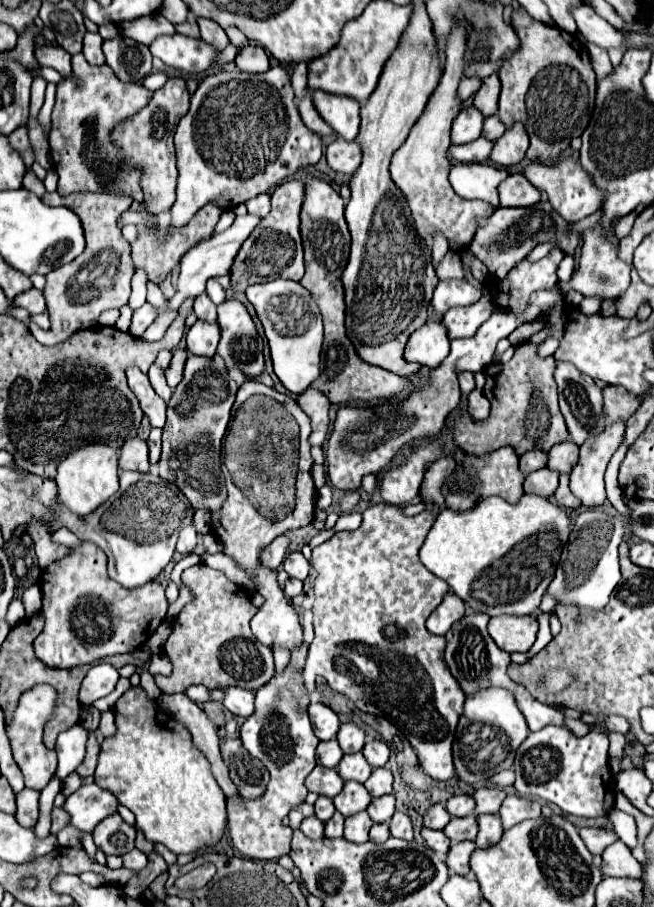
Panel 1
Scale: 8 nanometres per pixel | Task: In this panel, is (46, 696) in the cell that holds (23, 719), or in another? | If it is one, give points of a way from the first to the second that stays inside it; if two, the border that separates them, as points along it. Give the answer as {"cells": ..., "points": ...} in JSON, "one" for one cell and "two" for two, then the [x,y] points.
{"cells":"one","points":[[36,709]]}

